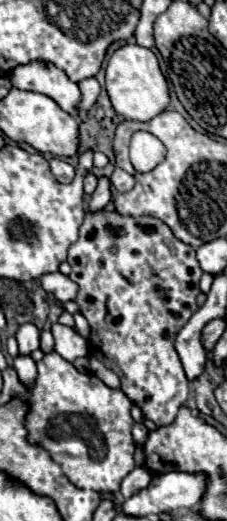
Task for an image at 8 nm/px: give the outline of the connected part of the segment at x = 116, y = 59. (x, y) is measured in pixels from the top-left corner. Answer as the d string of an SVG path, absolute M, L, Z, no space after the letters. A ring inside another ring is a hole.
M124 44L110 56L106 66L106 90L114 110L128 120L146 122L164 112L170 104L168 82L160 72L156 54L138 44Z

